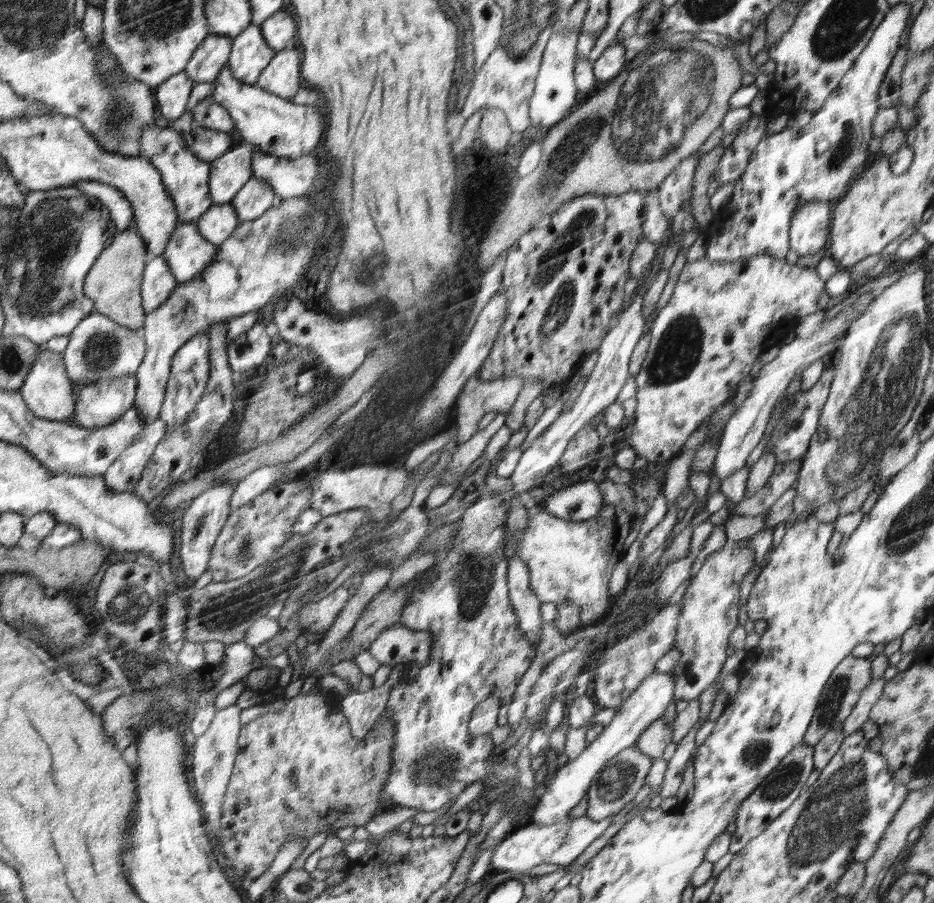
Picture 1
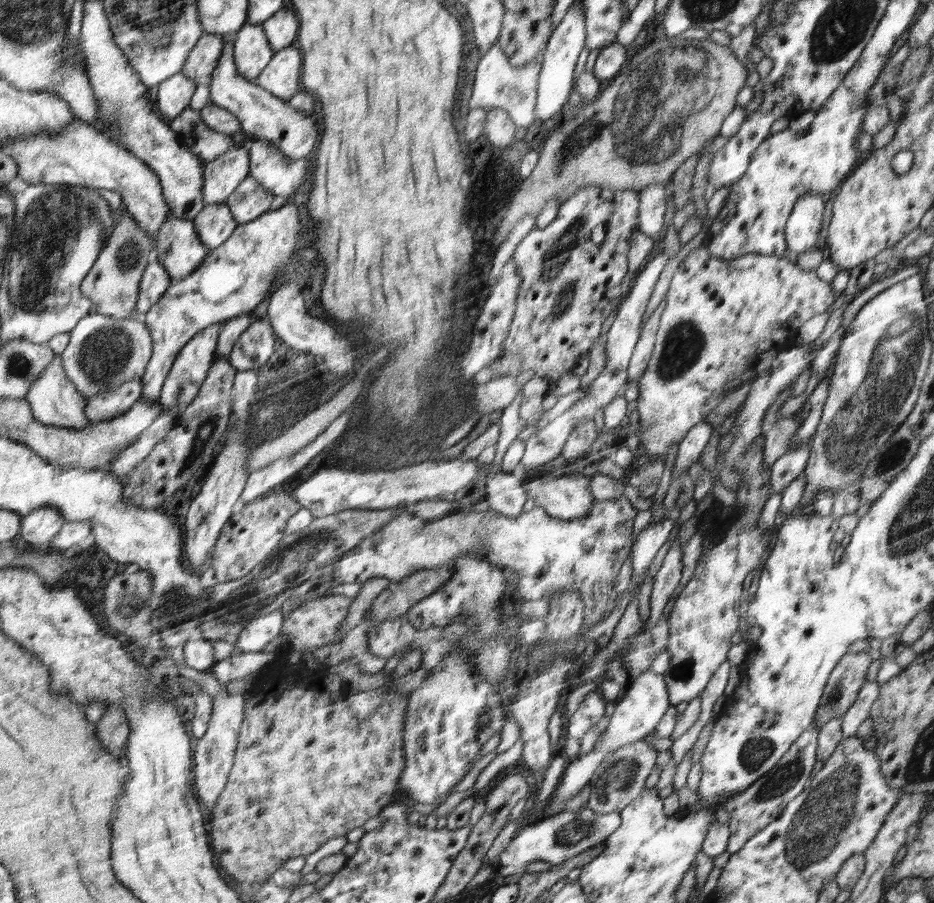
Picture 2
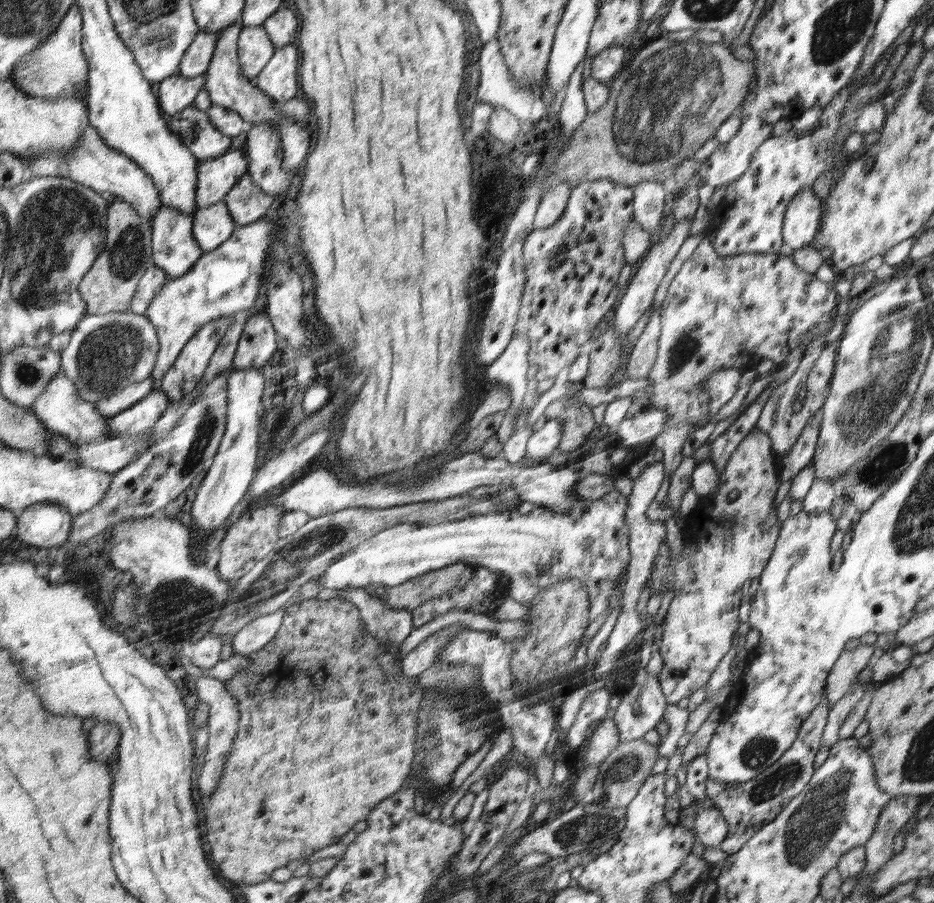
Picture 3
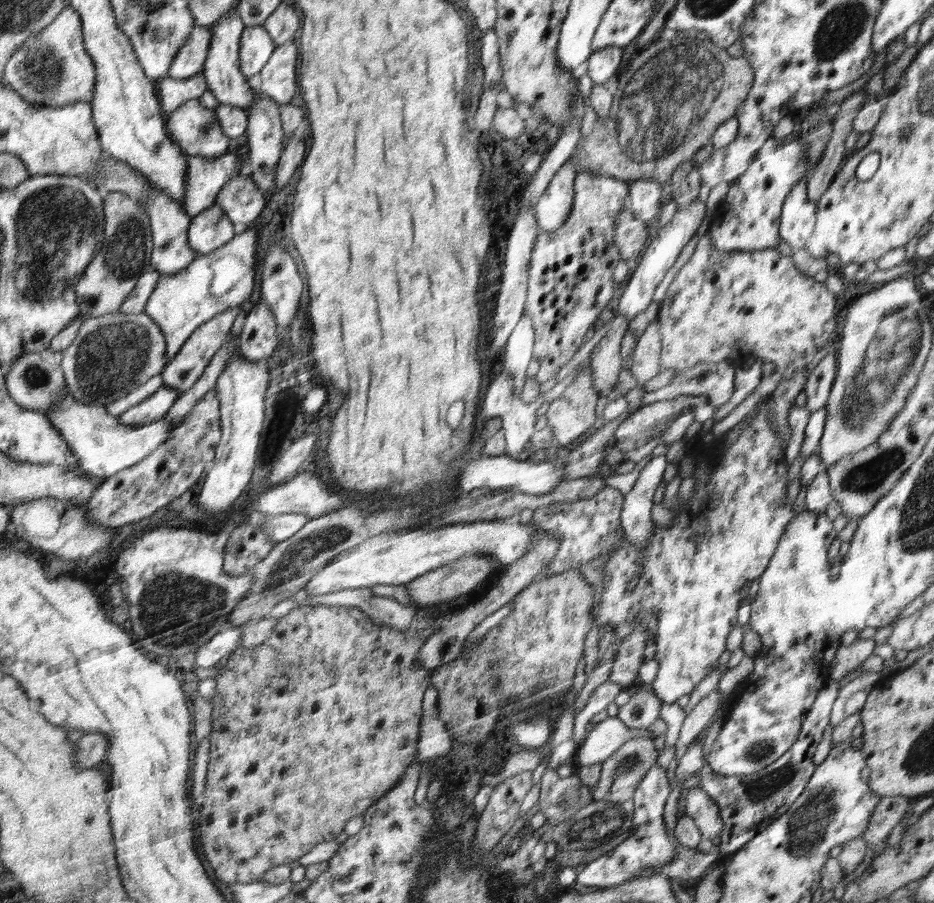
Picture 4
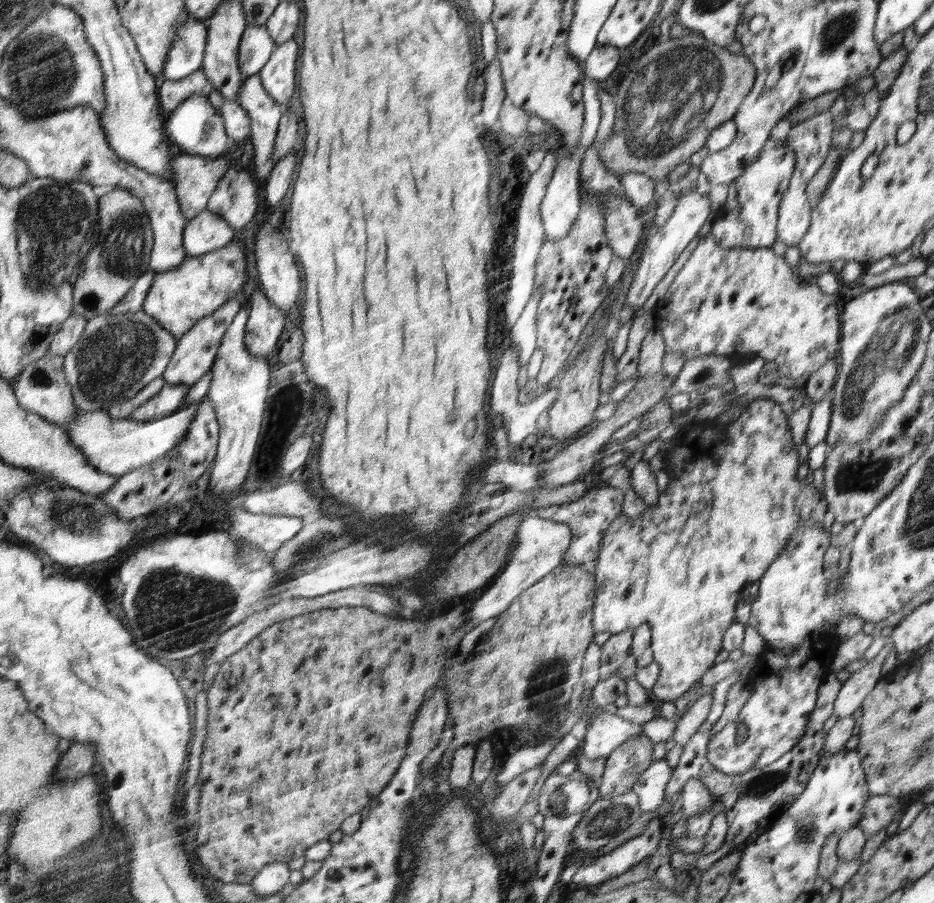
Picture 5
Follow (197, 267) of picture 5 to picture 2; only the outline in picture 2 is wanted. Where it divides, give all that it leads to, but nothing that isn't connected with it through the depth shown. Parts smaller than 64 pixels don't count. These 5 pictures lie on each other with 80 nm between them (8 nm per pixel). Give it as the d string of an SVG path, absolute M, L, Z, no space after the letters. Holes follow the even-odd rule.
M291 204L282 205L276 210L264 213L255 221L238 224L234 232L218 248L211 249L203 260L203 264L194 273L180 281L170 282L170 287L165 290L164 296L159 298L159 301L148 312L141 314L142 320L146 322L151 331L154 348L146 374L141 378L143 391L139 398L140 401L156 402L159 400L162 396L164 381L171 372L171 366L182 352L183 346L192 337L216 322L225 322L230 318L244 315L244 312L254 310L264 300L262 296L268 296L274 282L284 276L282 274L284 266L294 256L298 240L304 236L304 232L306 232L306 224L302 222L298 207Z

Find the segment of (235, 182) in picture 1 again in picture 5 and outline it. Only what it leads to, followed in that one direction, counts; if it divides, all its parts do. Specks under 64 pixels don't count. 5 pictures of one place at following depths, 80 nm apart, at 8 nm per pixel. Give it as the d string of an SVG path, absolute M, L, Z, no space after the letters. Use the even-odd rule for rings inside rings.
M178 153L176 158L171 158L169 171L173 176L172 182L175 182L179 205L187 220L198 216L207 208L214 189L229 166L229 160L221 156L209 162L200 155L186 153Z

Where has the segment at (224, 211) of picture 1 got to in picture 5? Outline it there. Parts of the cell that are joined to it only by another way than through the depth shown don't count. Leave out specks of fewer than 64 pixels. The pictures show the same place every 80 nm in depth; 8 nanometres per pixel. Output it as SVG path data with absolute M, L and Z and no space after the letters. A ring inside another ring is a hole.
M206 208L187 221L183 245L188 256L196 257L226 246L235 233L225 220Z

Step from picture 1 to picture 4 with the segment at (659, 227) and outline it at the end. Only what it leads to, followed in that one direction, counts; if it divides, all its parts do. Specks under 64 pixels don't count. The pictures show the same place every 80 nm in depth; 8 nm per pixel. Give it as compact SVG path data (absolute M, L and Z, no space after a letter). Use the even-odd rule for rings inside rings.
M634 180L629 184L627 207L634 212L647 227L653 227L652 220L661 212L660 196L663 184L653 180Z

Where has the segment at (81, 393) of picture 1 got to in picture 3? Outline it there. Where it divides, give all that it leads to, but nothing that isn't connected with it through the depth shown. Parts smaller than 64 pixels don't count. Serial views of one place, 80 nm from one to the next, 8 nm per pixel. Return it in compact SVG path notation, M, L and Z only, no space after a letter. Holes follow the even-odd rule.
M148 377L146 380L125 386L119 393L114 393L106 400L99 400L95 403L95 408L97 408L100 414L106 417L113 417L134 406L134 404L148 396L153 390L153 380L151 377Z

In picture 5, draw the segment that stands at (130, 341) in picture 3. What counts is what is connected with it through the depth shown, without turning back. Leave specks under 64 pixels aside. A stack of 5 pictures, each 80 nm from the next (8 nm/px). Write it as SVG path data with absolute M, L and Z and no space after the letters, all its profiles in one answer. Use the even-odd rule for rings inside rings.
M143 310L122 315L106 312L88 320L78 342L63 356L63 371L71 384L75 405L85 411L105 410L107 412L114 404L130 400L136 393L142 391L144 386L150 384L155 378L163 376L176 348L178 343L171 331L160 326L157 319Z

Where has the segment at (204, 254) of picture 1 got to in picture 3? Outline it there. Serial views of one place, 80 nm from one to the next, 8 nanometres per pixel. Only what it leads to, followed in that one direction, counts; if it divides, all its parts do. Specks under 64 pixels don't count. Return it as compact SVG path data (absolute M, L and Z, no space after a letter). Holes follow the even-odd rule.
M159 206L159 212L152 220L154 230L155 263L158 268L164 270L168 277L183 276L195 266L195 262L203 256L197 243L194 229L193 215L180 214L177 208L171 206Z

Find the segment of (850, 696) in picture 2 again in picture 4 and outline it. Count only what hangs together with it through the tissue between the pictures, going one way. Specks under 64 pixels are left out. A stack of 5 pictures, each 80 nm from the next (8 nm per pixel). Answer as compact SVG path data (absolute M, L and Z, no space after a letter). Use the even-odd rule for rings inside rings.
M858 638L849 646L841 645L835 660L832 661L829 679L840 682L846 674L859 668L860 664L872 654L872 648L874 648L874 640L872 639Z

